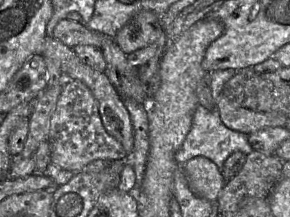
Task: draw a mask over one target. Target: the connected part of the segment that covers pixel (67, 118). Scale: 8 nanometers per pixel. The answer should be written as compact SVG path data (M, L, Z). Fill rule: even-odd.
M71 80L63 86L50 119L48 142L51 163L72 172L82 170L95 160L115 161L127 155L122 144L106 131L93 93L79 80Z

